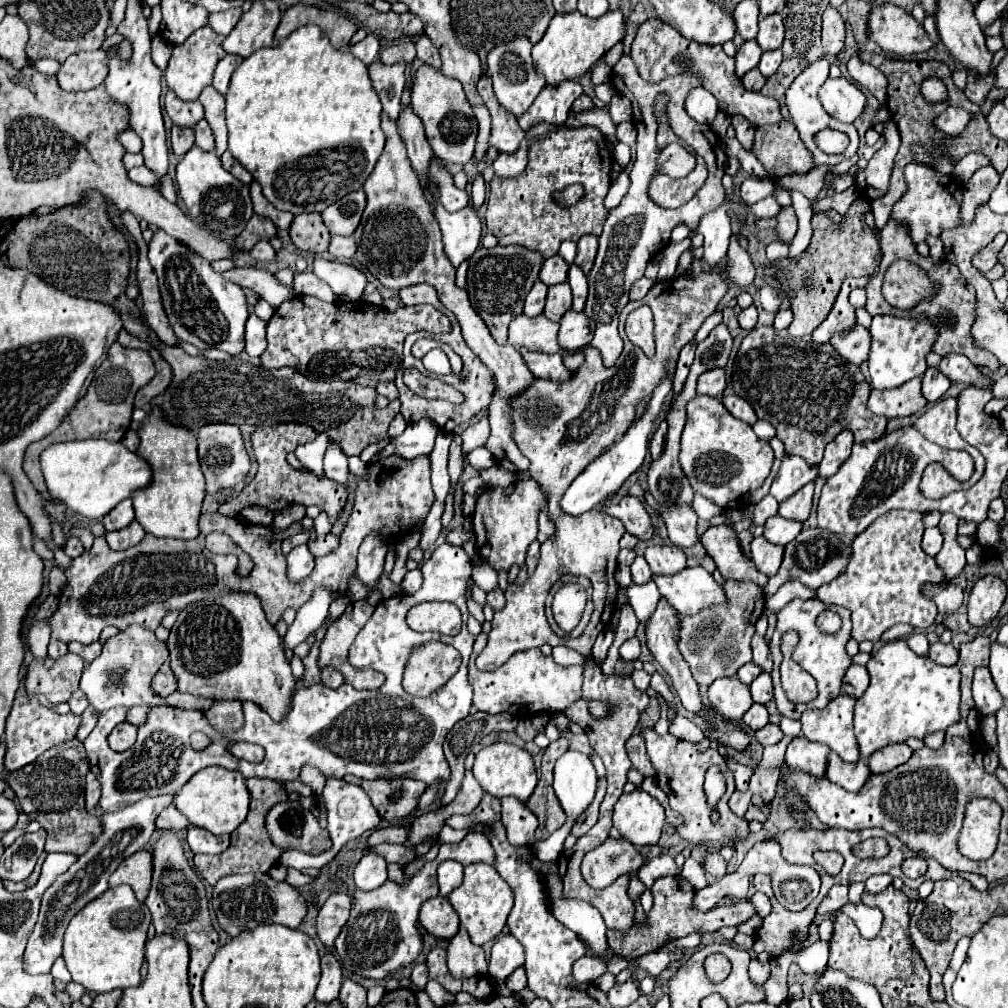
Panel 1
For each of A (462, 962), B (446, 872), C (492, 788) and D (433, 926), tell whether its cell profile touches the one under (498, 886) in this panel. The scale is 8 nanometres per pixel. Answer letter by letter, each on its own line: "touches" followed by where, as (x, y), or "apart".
A: touches (469, 937)
B: touches (459, 884)
C: apart
D: touches (454, 910)

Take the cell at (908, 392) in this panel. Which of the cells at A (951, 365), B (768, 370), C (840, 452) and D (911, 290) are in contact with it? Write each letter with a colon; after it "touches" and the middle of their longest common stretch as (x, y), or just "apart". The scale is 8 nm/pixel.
A: apart
B: touches (872, 411)
C: apart
D: apart

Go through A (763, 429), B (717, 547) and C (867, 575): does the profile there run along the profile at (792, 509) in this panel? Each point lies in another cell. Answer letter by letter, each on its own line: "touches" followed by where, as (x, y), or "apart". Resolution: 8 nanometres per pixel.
A: apart
B: apart
C: apart

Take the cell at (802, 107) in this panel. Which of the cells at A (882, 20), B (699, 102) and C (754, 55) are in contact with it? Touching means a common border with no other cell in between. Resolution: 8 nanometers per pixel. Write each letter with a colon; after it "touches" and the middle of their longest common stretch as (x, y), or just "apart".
A: apart
B: apart
C: apart

